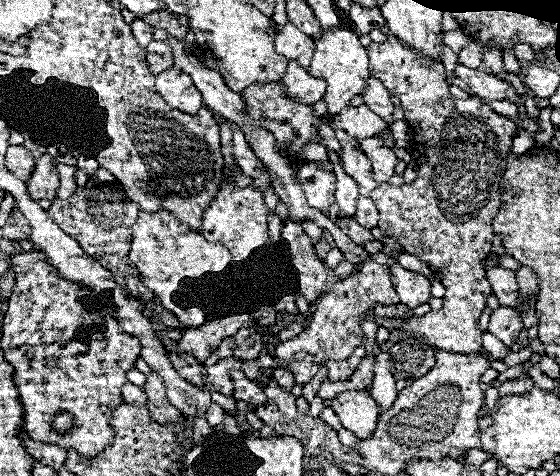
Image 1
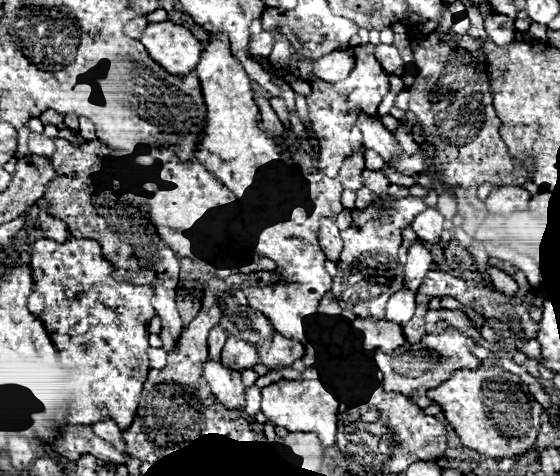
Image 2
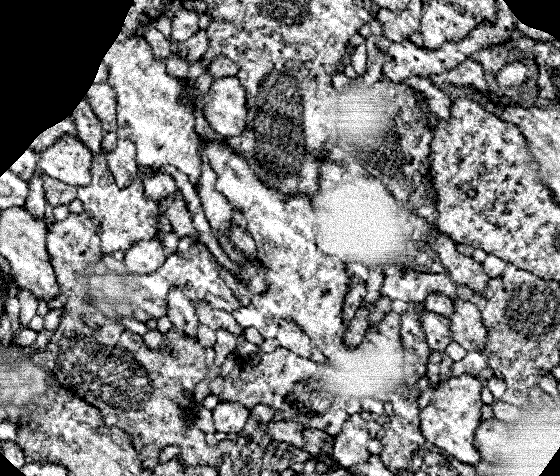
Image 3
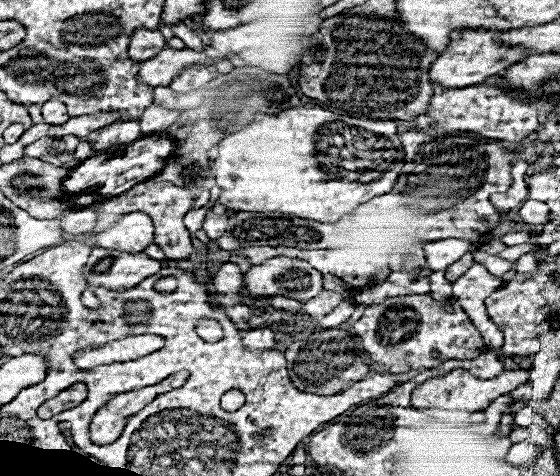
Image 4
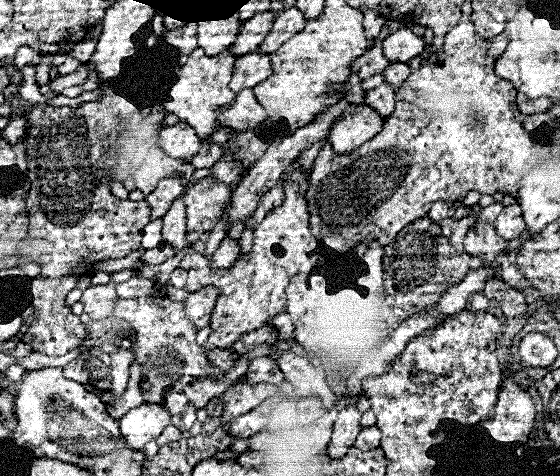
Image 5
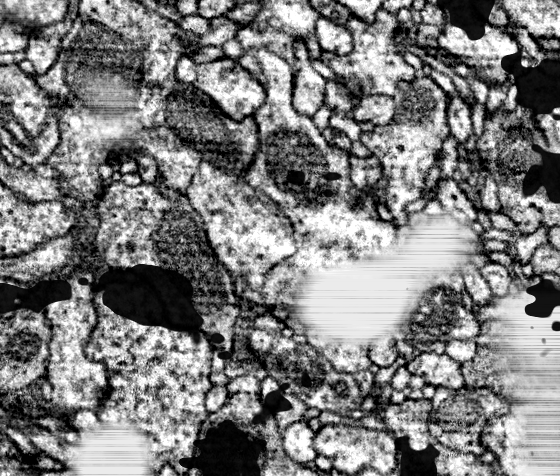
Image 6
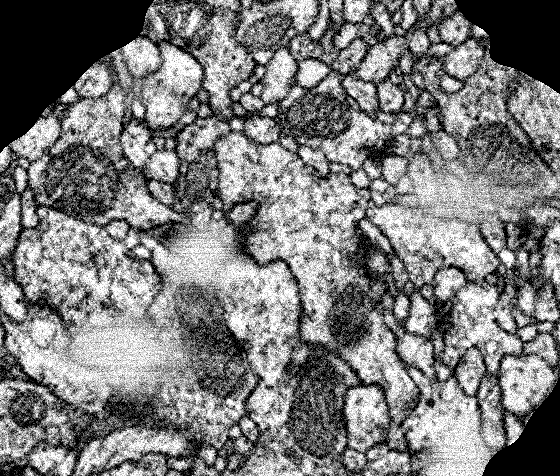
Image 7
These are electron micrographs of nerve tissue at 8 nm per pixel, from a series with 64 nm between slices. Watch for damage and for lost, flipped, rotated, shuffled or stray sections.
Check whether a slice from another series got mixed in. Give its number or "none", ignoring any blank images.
4

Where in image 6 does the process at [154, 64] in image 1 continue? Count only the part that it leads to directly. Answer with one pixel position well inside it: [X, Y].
[185, 70]

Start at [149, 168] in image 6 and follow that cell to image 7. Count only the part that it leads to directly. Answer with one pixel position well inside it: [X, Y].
[249, 428]

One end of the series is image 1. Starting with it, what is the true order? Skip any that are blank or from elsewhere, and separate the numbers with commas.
1, 5, 3, 2, 7, 6

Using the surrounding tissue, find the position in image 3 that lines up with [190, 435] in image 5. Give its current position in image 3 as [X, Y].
[390, 413]

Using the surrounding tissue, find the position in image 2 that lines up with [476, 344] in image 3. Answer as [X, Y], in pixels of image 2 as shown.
[230, 387]

